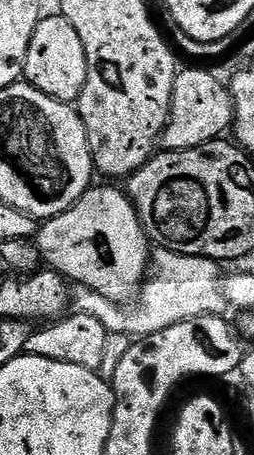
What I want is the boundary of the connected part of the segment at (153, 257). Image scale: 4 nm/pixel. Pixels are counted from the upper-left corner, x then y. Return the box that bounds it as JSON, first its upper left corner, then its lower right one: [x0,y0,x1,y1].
[68,247,229,339]

